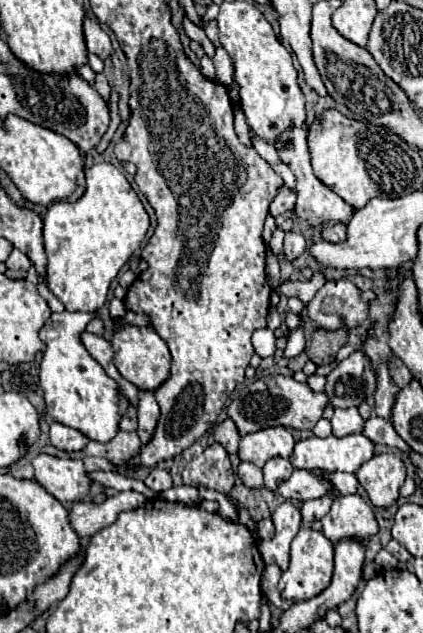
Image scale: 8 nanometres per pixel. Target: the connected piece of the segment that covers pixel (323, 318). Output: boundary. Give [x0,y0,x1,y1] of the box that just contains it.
[305,279,369,331]

